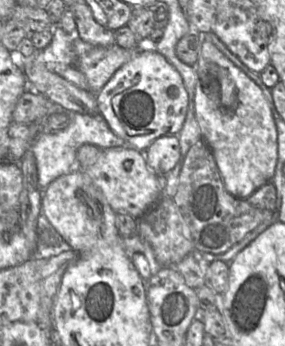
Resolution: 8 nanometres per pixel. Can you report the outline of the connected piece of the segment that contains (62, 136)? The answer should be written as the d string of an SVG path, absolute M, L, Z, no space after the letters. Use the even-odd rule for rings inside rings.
M68 113L68 116L69 123L64 129L56 132L40 129L31 146L36 160L38 185L42 191L56 178L70 172L77 166L77 150L82 145L91 144L100 149L126 146L126 142L110 129L101 114Z

